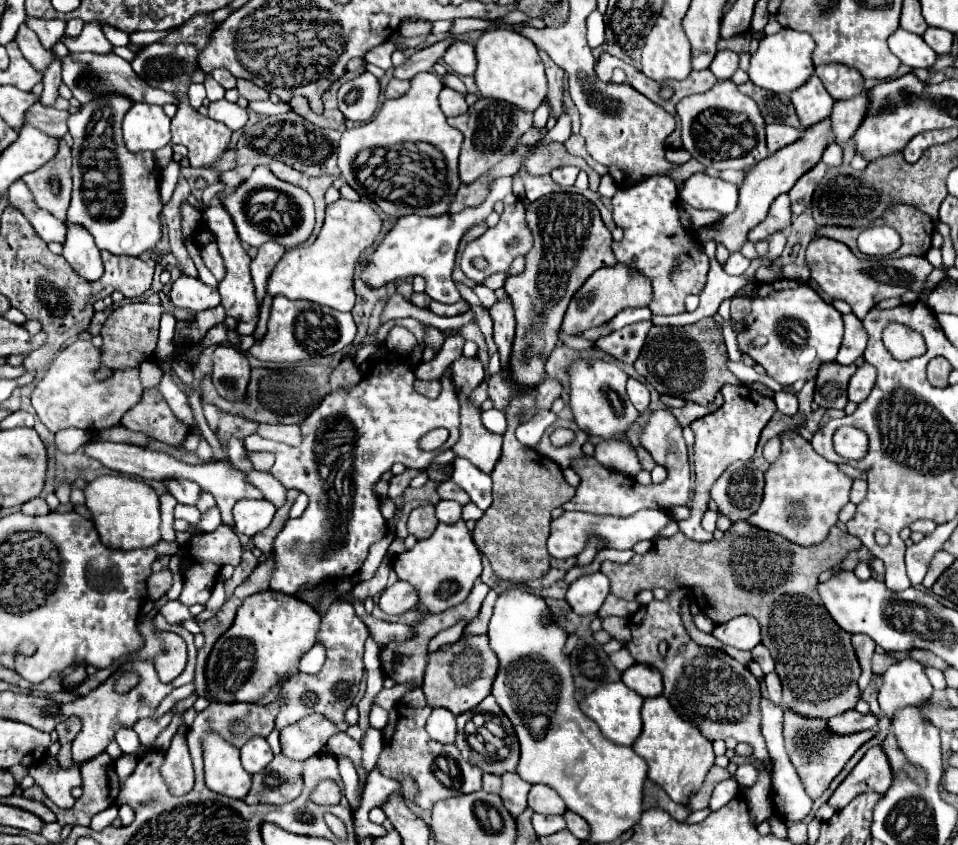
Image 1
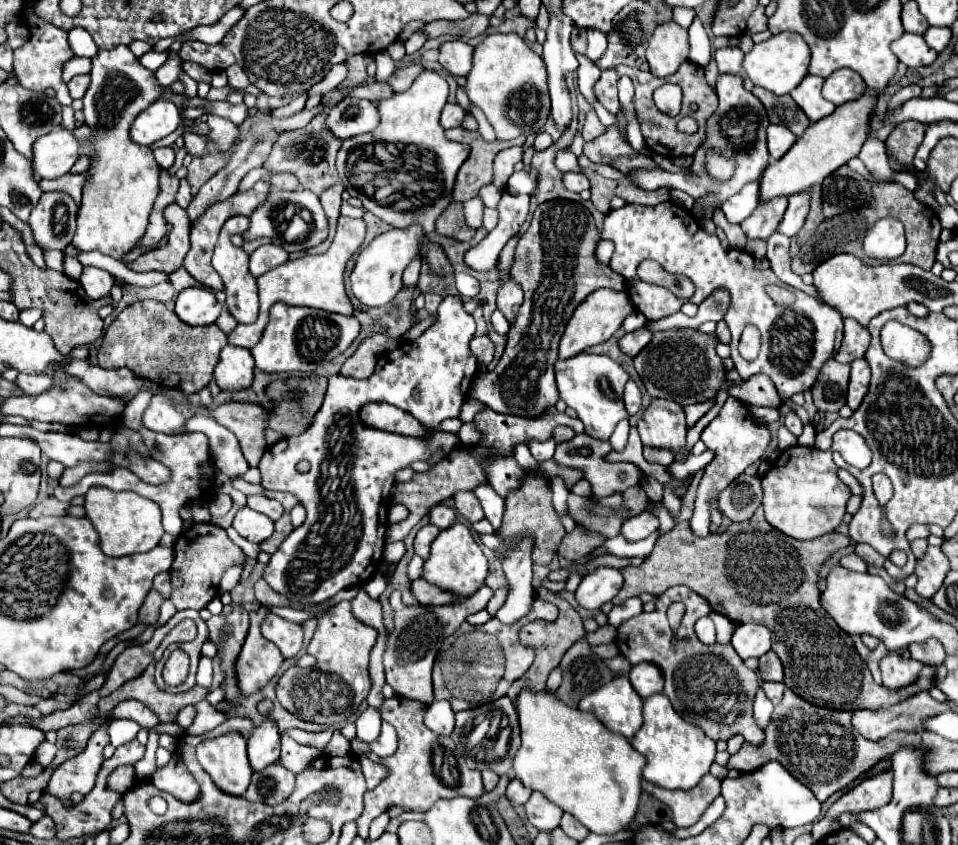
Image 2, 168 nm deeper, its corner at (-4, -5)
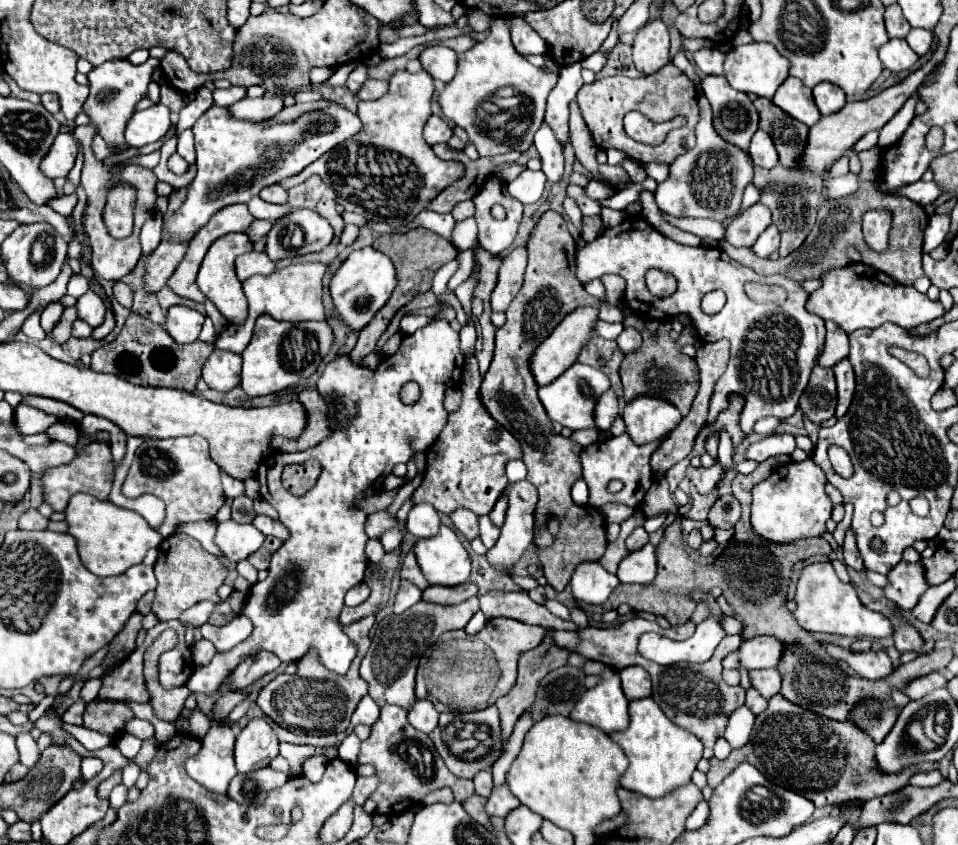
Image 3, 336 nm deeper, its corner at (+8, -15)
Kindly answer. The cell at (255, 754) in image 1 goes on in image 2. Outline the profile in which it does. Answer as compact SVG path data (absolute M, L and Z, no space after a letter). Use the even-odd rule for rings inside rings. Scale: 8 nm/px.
M266 719L248 737L248 759L252 771L262 771L280 757L280 733L272 719Z

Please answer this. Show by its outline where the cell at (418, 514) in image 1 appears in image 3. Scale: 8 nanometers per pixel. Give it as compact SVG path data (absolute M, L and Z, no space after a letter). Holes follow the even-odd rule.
M410 551L410 553L406 555L406 559L404 559L404 565L402 565L400 577L402 577L402 579L406 579L406 581L410 581L410 583L414 583L420 591L424 591L426 587L430 587L430 585L426 583L424 575L422 575L422 571L420 571L420 567L418 567L418 563L416 563L416 559L414 559L414 553L412 553L412 551Z

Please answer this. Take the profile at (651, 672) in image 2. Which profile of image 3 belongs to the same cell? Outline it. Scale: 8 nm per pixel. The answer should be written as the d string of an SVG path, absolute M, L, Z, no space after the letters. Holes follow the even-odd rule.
M632 665L632 667L622 669L622 671L620 671L620 677L622 677L624 695L626 695L628 701L642 699L642 697L650 697L652 683L650 683L648 671L644 671L644 669L638 667L638 665Z

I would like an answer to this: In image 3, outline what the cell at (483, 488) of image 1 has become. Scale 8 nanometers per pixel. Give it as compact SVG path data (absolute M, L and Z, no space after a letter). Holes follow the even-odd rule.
M486 515L480 517L480 539L486 545L486 549L492 549L496 545L498 533L500 533L500 529Z

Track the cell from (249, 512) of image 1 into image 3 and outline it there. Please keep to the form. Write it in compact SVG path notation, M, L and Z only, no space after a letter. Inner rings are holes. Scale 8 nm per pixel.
M230 519L218 523L214 543L220 549L222 557L226 557L230 563L238 563L260 549L264 535L254 525L242 525Z

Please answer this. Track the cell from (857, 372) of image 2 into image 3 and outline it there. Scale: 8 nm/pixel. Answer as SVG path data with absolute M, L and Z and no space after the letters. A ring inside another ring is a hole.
M842 359L834 367L836 373L836 383L838 383L838 407L836 407L836 419L840 419L852 401L854 395L854 369L848 359Z

